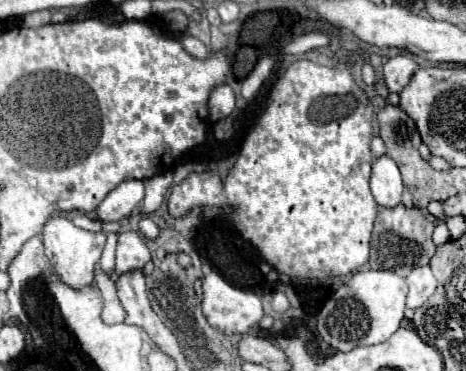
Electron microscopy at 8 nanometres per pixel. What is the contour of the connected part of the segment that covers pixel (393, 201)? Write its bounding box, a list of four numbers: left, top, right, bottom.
[371,156,403,208]

